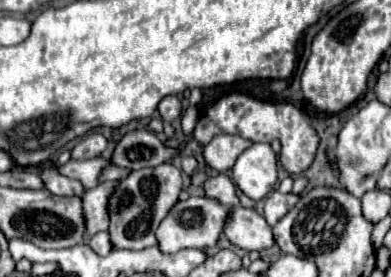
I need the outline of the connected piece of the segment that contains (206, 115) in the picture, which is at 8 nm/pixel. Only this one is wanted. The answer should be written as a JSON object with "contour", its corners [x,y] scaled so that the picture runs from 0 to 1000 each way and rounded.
{"contour":[[[609,332],[563,350],[512,415],[501,466],[491,480],[491,502],[517,523],[532,523],[537,502],[552,495],[558,480],[609,480],[614,495],[645,502],[645,509],[711,502],[721,516],[721,581],[716,588],[747,632],[767,632],[798,596],[808,545],[813,545],[813,516],[818,516],[808,466],[793,451],[793,430],[772,394],[752,386],[742,368],[670,365]]]}

